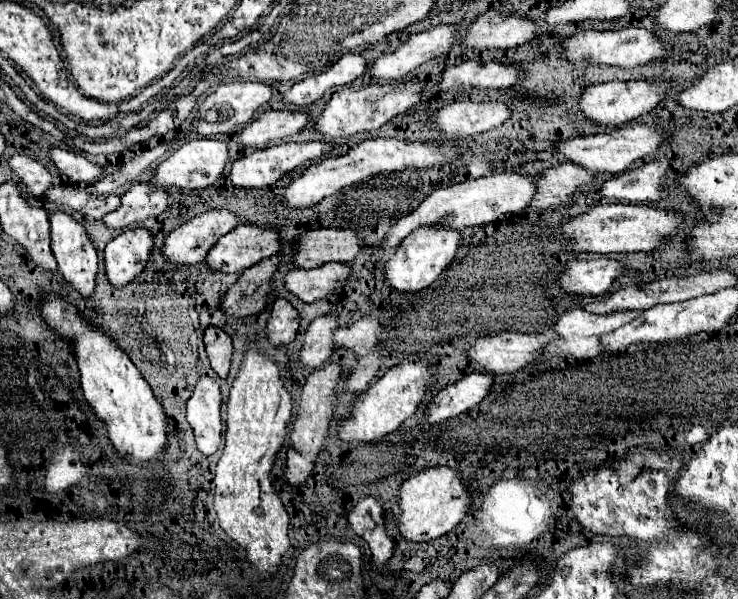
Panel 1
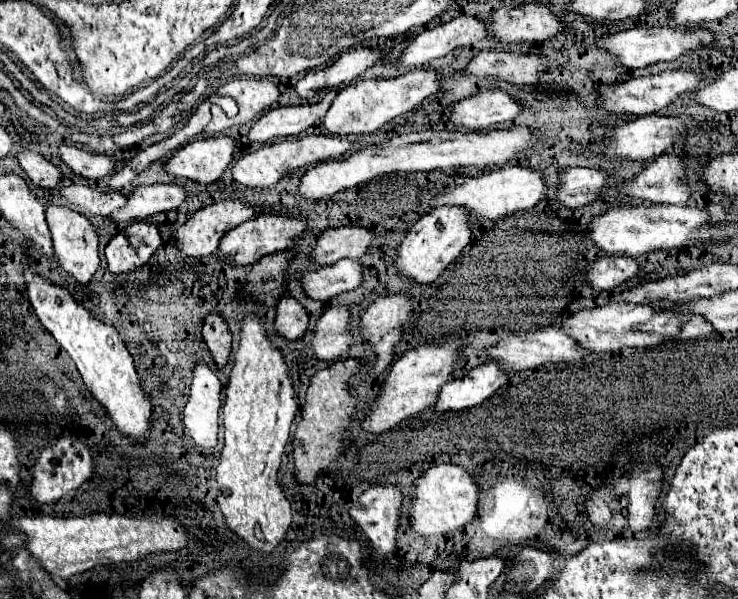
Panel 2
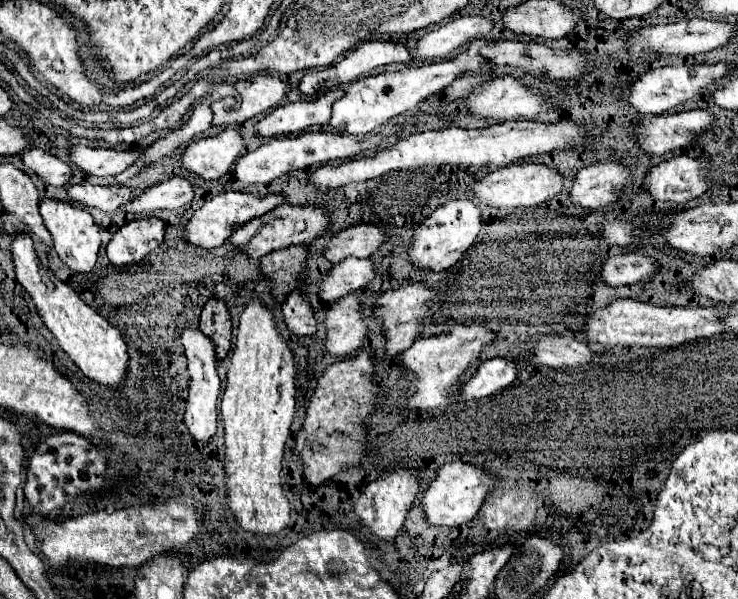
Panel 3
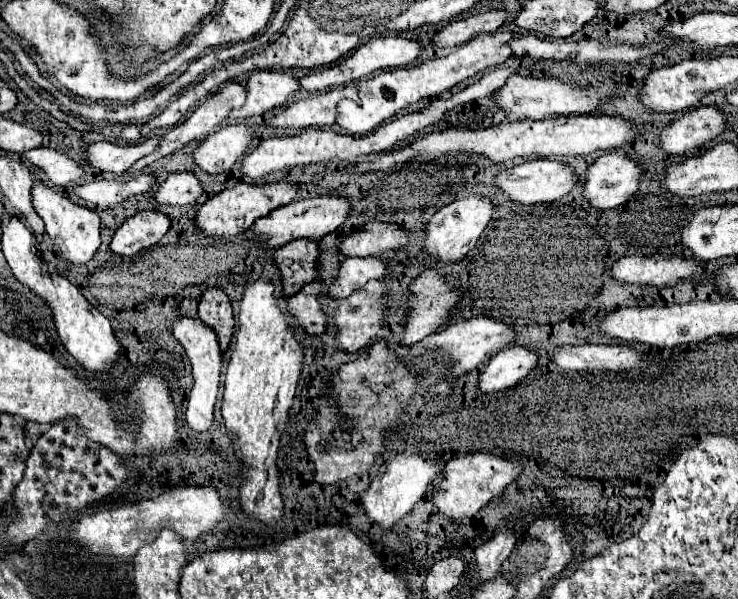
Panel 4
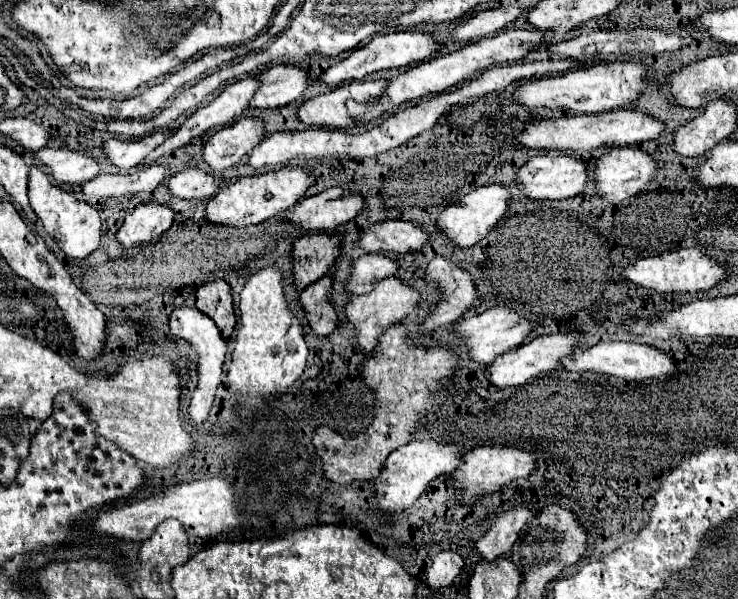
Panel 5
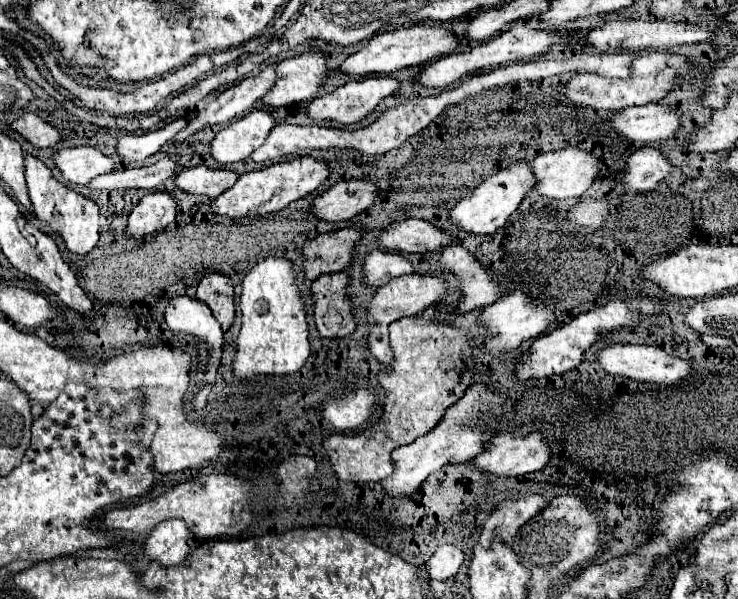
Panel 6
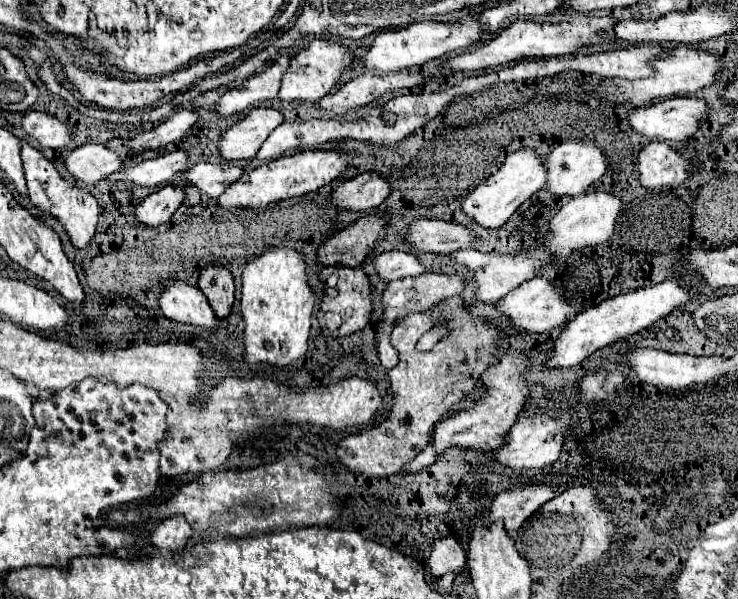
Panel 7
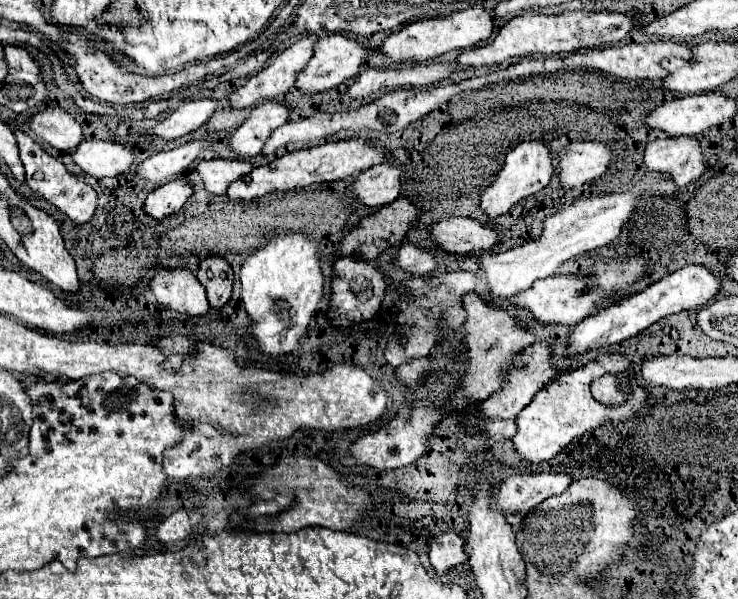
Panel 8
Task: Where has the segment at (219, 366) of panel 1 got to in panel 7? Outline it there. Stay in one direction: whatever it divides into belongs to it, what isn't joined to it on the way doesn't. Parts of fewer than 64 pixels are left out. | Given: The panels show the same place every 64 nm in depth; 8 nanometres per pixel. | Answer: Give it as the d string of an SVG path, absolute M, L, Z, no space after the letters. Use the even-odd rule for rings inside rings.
M208 266L198 280L198 288L208 298L214 314L222 320L230 316L234 304L234 282L232 274L220 266Z

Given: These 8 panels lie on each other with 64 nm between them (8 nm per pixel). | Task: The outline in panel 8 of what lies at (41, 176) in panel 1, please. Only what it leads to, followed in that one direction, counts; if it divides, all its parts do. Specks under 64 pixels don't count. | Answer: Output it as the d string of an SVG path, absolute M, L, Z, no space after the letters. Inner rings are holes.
M84 140L72 152L72 160L76 166L82 168L84 174L100 180L130 172L134 164L134 154L134 146L104 140Z

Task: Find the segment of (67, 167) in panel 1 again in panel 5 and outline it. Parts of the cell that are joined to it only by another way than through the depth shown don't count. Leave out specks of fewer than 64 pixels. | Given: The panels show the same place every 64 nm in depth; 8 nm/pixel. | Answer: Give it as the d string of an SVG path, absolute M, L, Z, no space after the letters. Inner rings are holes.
M168 132L148 134L146 138L134 140L134 142L120 142L116 138L110 138L110 140L102 142L102 148L104 148L104 154L110 160L110 164L118 166L120 170L130 170L130 168L138 166L166 138L168 138Z

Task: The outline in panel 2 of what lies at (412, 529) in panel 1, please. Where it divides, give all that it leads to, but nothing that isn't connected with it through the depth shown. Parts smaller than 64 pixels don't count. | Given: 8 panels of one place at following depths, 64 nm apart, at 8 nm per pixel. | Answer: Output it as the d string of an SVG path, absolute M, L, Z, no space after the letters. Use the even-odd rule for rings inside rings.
M440 464L428 468L416 482L410 498L410 526L418 536L438 536L466 526L478 504L478 486L464 468L454 464Z

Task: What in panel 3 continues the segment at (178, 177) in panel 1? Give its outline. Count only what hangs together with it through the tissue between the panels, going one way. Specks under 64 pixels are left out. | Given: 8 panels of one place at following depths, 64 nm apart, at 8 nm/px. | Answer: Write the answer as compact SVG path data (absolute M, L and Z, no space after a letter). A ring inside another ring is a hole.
M226 128L216 136L206 136L198 142L192 142L178 162L184 170L200 176L202 180L218 180L228 172L242 150L242 136L236 130Z

